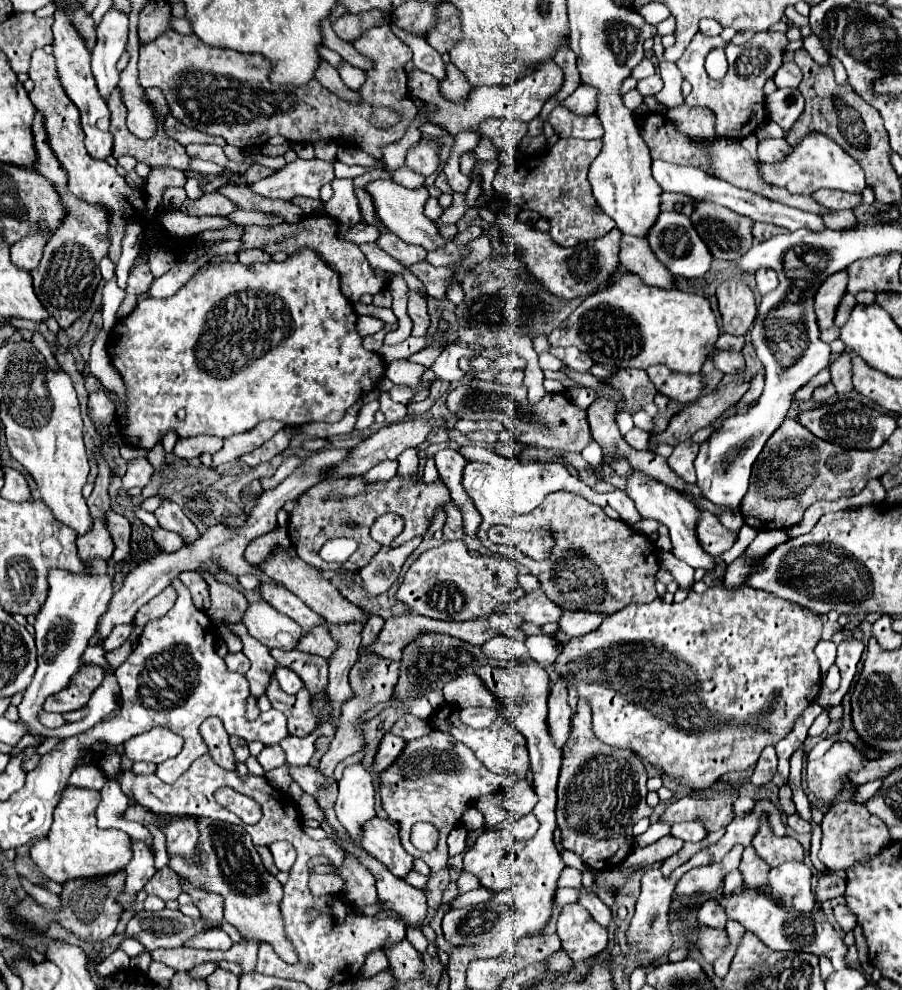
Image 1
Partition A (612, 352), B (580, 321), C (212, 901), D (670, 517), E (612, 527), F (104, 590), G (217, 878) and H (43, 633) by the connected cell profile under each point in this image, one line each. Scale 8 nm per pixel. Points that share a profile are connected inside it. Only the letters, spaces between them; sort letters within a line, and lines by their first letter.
A B
C
D
E
F H
G

